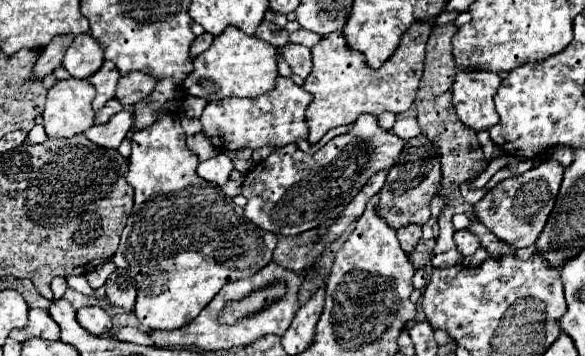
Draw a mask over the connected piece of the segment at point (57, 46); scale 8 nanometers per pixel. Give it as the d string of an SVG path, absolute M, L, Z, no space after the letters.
M66 34L64 38L54 38L42 50L42 56L38 58L38 62L34 66L34 78L44 78L48 72L56 70L62 64L64 50L68 50L68 46L72 44L72 38L74 38L74 34Z

